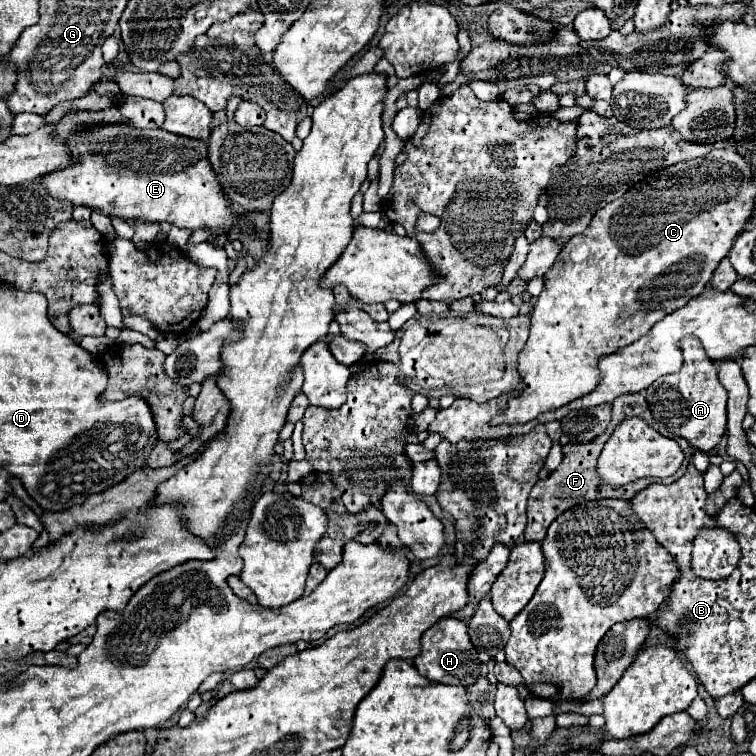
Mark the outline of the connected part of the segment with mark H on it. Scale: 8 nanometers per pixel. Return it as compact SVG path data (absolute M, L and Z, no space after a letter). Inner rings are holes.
M458 618L440 620L422 636L422 650L414 658L414 666L422 676L430 678L432 682L460 684L460 686L474 684L476 678L480 676L480 664L478 664L478 652L468 636L468 626Z

